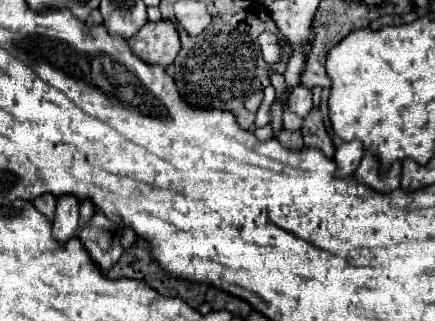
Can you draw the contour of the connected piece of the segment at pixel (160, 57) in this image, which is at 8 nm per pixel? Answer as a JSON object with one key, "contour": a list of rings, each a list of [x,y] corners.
{"contour":[[[158,21],[146,23],[134,37],[128,39],[132,53],[148,65],[172,65],[180,51],[180,39],[174,23]]]}

